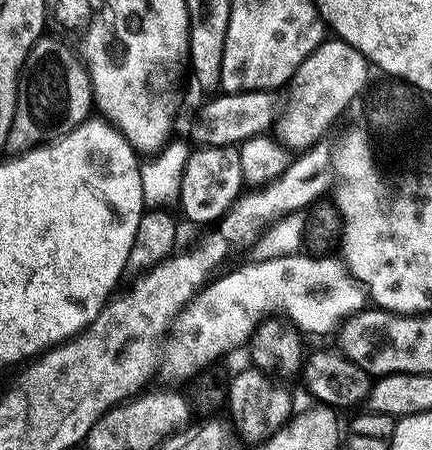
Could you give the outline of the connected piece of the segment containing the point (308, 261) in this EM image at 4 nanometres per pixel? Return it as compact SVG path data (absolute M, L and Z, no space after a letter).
M303 255L252 259L251 264L243 264L216 280L214 277L200 288L171 321L161 348L158 375L163 375L171 386L190 381L210 369L211 363L226 352L242 344L244 347L263 320L286 318L300 333L323 336L326 332L334 333L347 317L363 311L369 297L351 277L342 259Z

